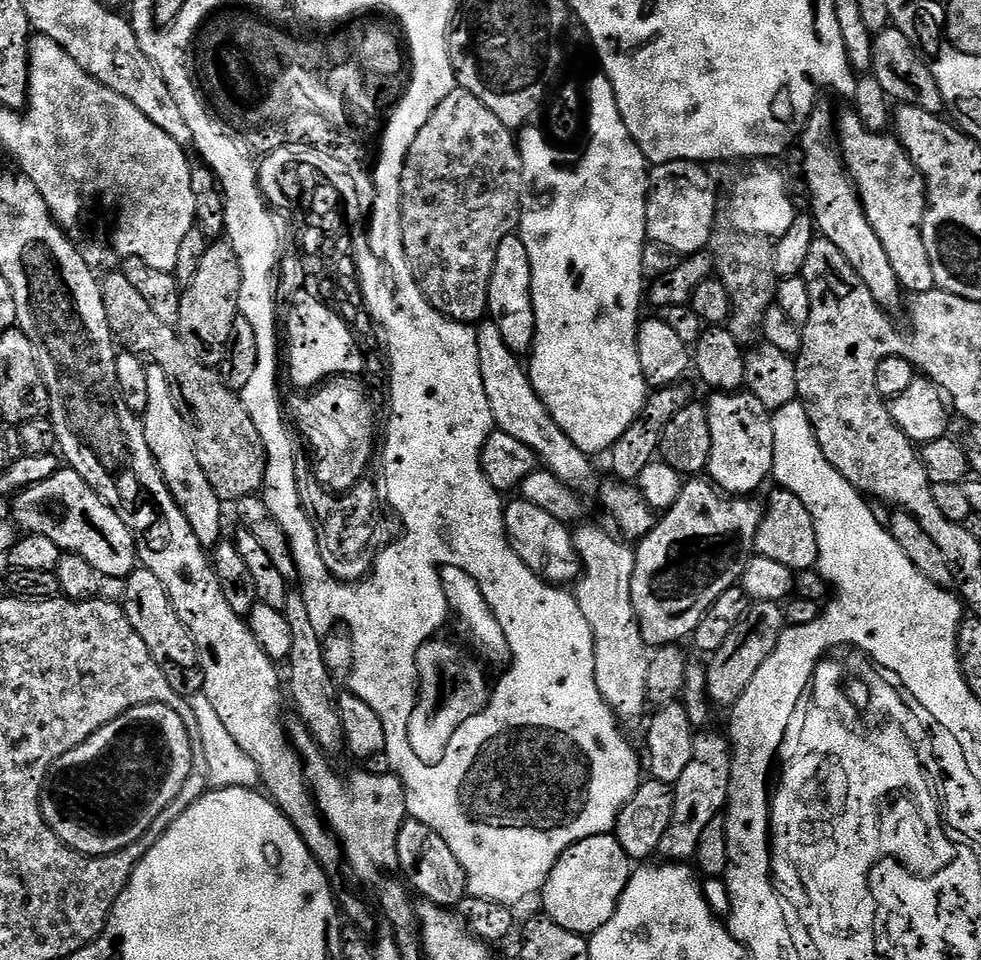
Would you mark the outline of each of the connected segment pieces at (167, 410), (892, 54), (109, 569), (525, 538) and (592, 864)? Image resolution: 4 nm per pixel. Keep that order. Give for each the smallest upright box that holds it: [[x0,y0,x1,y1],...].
[[142,363,220,546],[871,26,945,116],[10,467,138,578],[504,498,581,585],[543,835,633,938]]

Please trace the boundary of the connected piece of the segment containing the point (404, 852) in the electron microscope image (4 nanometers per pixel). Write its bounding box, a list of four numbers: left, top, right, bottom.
[398,819,468,909]

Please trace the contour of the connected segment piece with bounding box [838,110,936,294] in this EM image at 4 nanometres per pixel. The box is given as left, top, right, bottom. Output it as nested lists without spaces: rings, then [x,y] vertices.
[[[855,110],[839,113],[838,116],[838,148],[846,165],[846,171],[852,177],[860,193],[860,205],[864,208],[870,226],[878,234],[878,242],[882,242],[882,250],[886,250],[886,258],[890,258],[890,266],[894,266],[894,274],[898,274],[901,289],[909,293],[928,292],[936,287],[934,269],[930,266],[930,254],[926,254],[926,246],[922,238],[924,215],[928,209],[928,187],[922,173],[916,170],[908,151],[900,144],[895,135],[872,132],[863,124],[862,118]]]

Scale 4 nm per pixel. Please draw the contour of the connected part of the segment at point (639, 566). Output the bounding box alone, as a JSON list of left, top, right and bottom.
[632,478,765,649]

